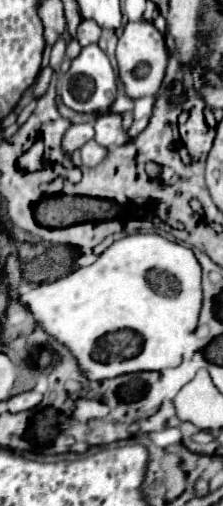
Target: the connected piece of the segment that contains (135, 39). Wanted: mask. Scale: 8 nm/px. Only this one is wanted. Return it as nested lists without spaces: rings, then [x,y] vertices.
[[[140,19],[140,21],[130,21],[124,27],[124,33],[118,41],[116,49],[116,59],[118,59],[118,69],[120,69],[120,79],[124,83],[126,95],[132,99],[146,97],[146,95],[156,95],[162,87],[162,79],[166,73],[166,63],[168,63],[168,53],[164,45],[162,33],[154,27],[154,23]]]

